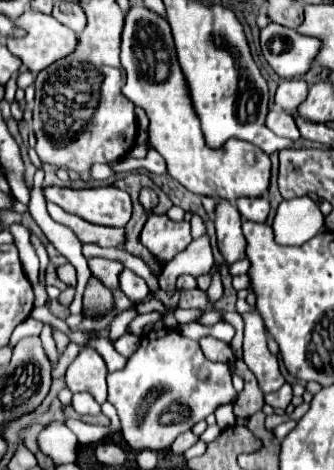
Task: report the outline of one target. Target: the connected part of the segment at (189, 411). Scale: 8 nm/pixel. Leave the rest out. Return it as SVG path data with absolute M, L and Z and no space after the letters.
M151 330L141 338L141 344L137 352L127 360L127 366L119 372L109 374L107 378L109 396L107 402L111 402L119 414L121 420L121 434L127 440L127 444L133 450L167 450L171 448L173 440L185 432L191 430L195 422L205 420L211 412L215 412L217 406L227 404L237 394L231 384L231 366L223 362L211 362L203 356L199 344L177 330Z

